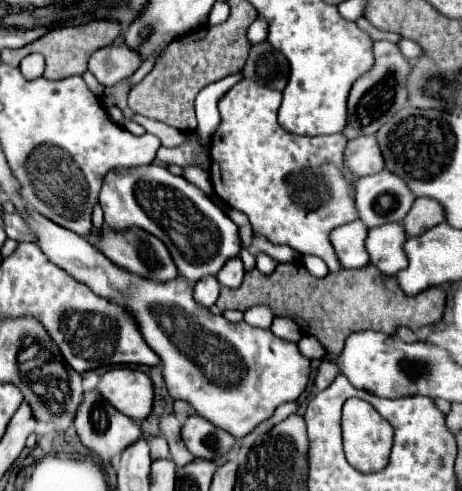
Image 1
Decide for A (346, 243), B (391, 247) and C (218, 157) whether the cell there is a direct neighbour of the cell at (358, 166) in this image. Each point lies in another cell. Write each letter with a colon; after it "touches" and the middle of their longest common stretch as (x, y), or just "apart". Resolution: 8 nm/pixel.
A: apart
B: apart
C: touches (343, 160)

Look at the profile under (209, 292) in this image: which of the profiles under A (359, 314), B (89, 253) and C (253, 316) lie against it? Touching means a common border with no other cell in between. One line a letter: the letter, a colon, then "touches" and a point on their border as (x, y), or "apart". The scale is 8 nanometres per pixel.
A: touches (218, 295)
B: touches (195, 300)
C: apart

